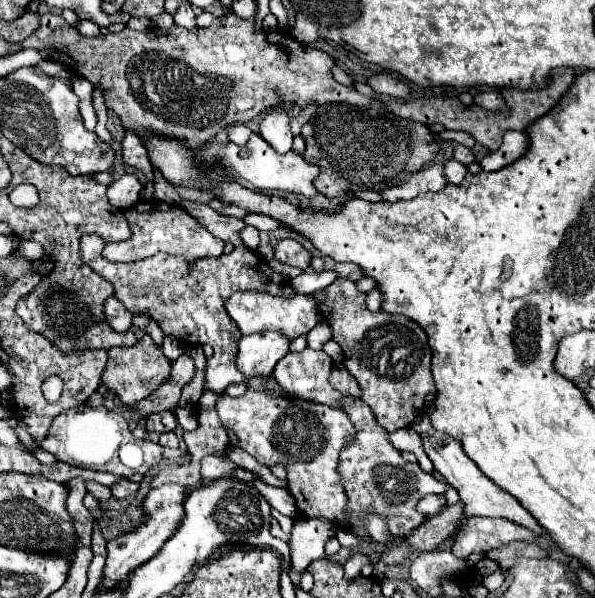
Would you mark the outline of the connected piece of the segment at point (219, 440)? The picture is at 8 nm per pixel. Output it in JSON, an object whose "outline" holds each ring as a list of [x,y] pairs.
{"outline":[[[196,408],[200,426],[194,432],[184,432],[184,442],[192,460],[202,460],[206,454],[214,454],[228,448],[228,434],[218,420],[216,410],[200,410]]]}

